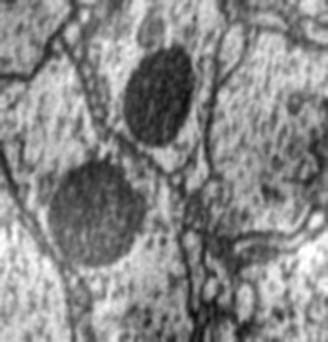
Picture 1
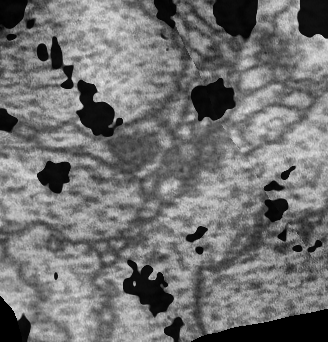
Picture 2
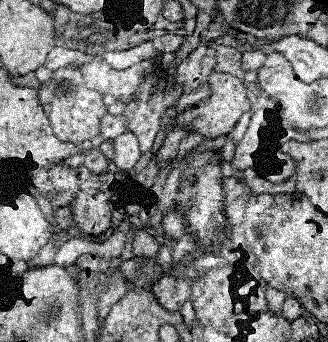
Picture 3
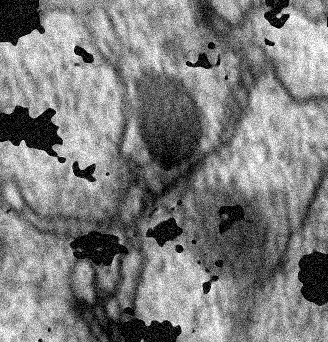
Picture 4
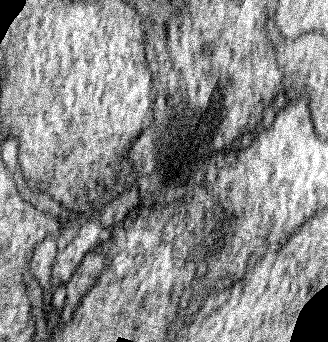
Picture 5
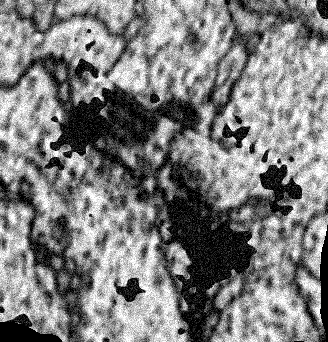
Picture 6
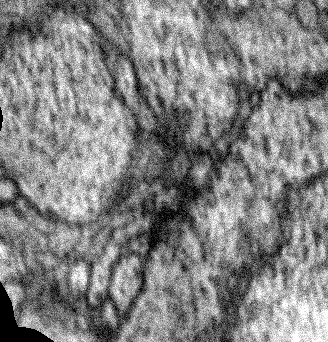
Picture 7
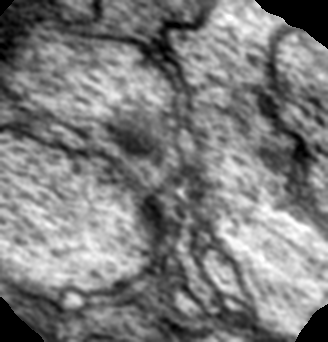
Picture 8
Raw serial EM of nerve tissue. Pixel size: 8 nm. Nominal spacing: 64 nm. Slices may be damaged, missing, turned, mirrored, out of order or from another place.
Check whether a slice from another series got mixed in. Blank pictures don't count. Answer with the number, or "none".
3

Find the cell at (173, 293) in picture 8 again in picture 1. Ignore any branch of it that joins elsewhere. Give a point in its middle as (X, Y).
(244, 299)

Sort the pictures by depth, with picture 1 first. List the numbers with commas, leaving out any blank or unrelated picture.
1, 4, 5, 6, 8, 7, 2

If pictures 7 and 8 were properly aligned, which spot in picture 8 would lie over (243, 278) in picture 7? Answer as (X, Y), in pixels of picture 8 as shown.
(296, 184)

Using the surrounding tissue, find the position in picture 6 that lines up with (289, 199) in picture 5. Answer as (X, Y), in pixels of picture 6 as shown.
(15, 155)

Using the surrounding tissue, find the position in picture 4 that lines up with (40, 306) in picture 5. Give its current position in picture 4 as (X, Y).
(97, 323)

